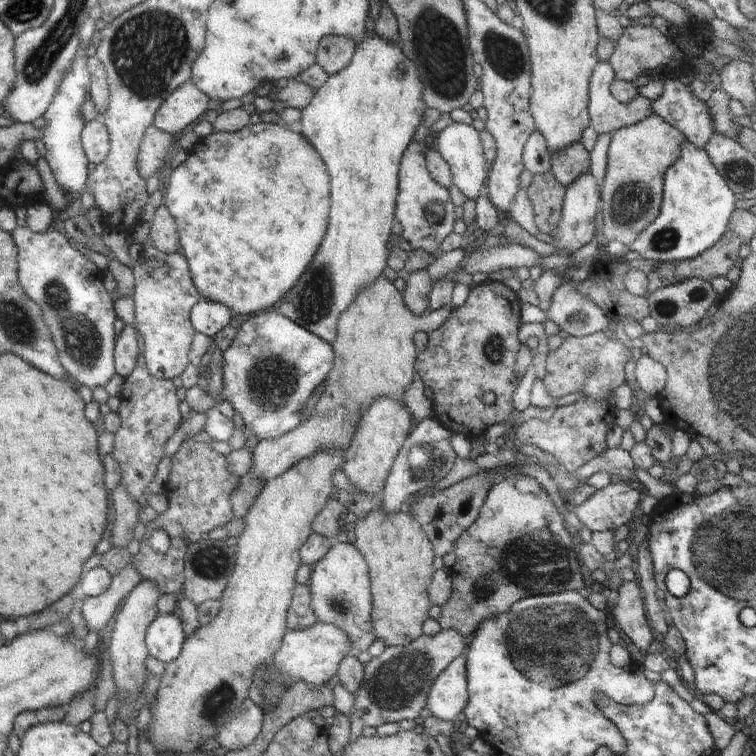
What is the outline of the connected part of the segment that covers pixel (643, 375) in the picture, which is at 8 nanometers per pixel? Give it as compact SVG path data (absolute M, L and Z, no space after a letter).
M642 355L634 370L640 389L655 401L656 397L664 390L667 381L667 372L664 366L648 355Z

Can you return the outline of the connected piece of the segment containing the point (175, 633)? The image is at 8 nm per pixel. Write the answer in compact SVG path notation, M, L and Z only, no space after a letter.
M176 612L156 616L145 634L149 654L164 664L178 658L186 642L182 623Z

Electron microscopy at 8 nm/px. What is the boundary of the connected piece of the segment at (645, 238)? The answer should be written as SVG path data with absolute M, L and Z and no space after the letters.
M686 138L682 154L663 180L662 210L629 249L638 252L640 258L654 262L694 259L722 238L735 212L734 202L734 190L723 179L706 149L698 148Z

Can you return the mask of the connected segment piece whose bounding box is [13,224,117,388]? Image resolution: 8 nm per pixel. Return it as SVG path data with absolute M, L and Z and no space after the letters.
M27 224L17 227L13 231L16 244L19 246L19 265L21 284L25 291L43 308L44 320L49 328L52 340L56 344L61 362L66 369L66 374L79 386L86 385L90 388L104 387L106 382L114 376L114 308L110 294L104 288L102 278L108 270L99 270L92 261L70 245L66 234L60 231L48 230L37 233Z

